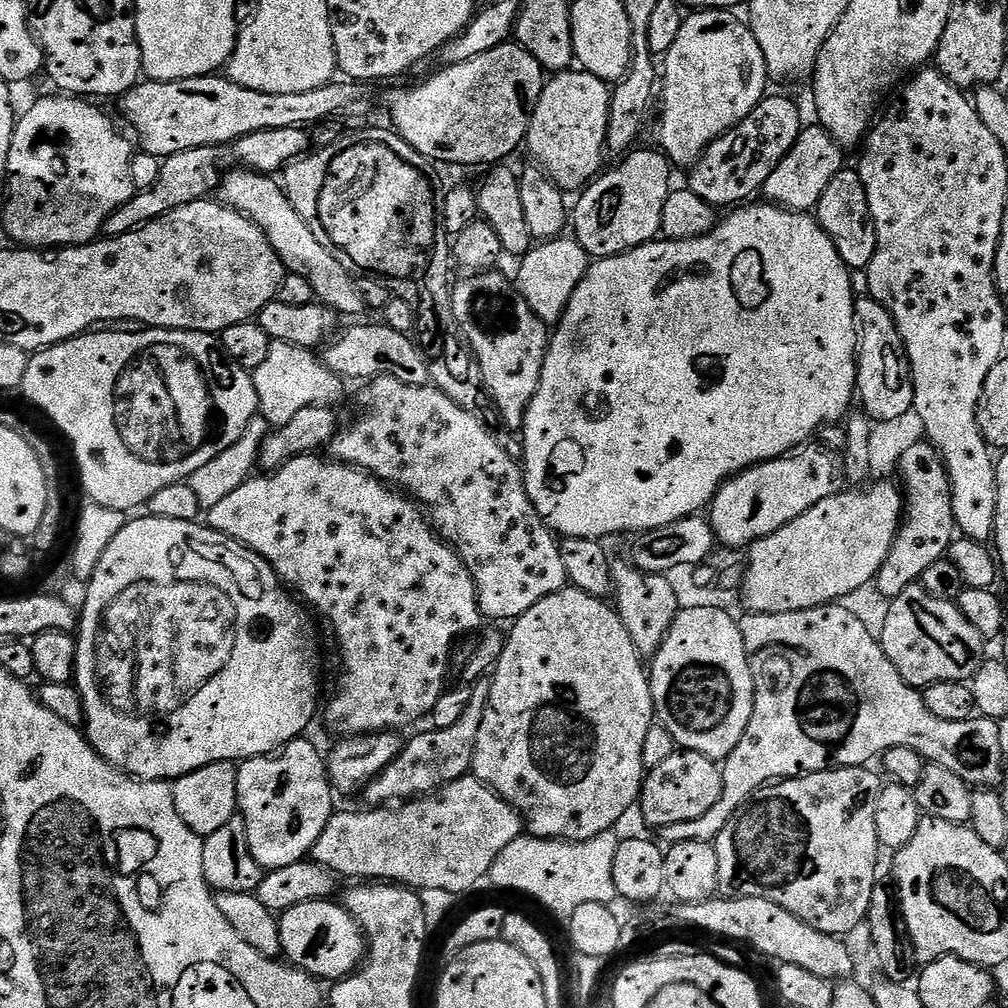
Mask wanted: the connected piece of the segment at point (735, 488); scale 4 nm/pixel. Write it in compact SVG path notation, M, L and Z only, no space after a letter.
M804 446L776 460L755 464L737 476L729 476L721 484L710 505L710 523L717 541L728 548L747 549L754 542L782 530L794 518L806 514L810 506L818 506L842 488L842 464L823 447Z

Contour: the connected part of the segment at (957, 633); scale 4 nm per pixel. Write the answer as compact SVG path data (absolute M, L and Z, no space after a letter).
M912 584L902 594L898 594L891 601L886 626L880 638L880 645L884 647L886 658L902 674L902 678L910 687L923 690L934 682L950 682L951 680L971 681L973 674L979 670L986 659L984 653L985 633L974 630L974 625L962 614L959 603L942 598L934 598L925 590L923 584Z

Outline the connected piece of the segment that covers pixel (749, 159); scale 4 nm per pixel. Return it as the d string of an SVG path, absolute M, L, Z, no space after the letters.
M765 95L764 99L758 102L758 106L754 106L754 110L745 120L734 125L729 132L722 133L700 155L700 160L693 164L687 173L687 176L689 175L688 184L686 184L687 191L698 194L698 198L702 198L707 204L724 210L729 206L740 206L751 201L755 197L752 195L755 192L757 195L763 189L766 178L770 178L770 174L774 174L774 170L778 170L778 162L782 162L786 158L786 154L790 154L794 142L798 142L800 133L806 127L806 121L804 121L803 114L800 113L799 106L790 97L772 95Z

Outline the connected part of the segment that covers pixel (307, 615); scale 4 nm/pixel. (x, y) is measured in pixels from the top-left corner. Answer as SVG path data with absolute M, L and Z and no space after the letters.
M140 515L144 516L137 520L129 519L106 547L97 569L86 584L88 593L84 596L84 609L81 607L78 612L74 687L80 692L80 705L84 707L82 728L92 749L107 764L113 764L138 780L175 782L202 766L223 760L243 762L256 756L270 756L292 740L301 739L307 733L304 731L308 723L315 716L317 719L316 703L320 700L320 644L316 641L317 621L313 613L290 595L276 571L260 555L237 540L194 520L178 522L174 518Z

